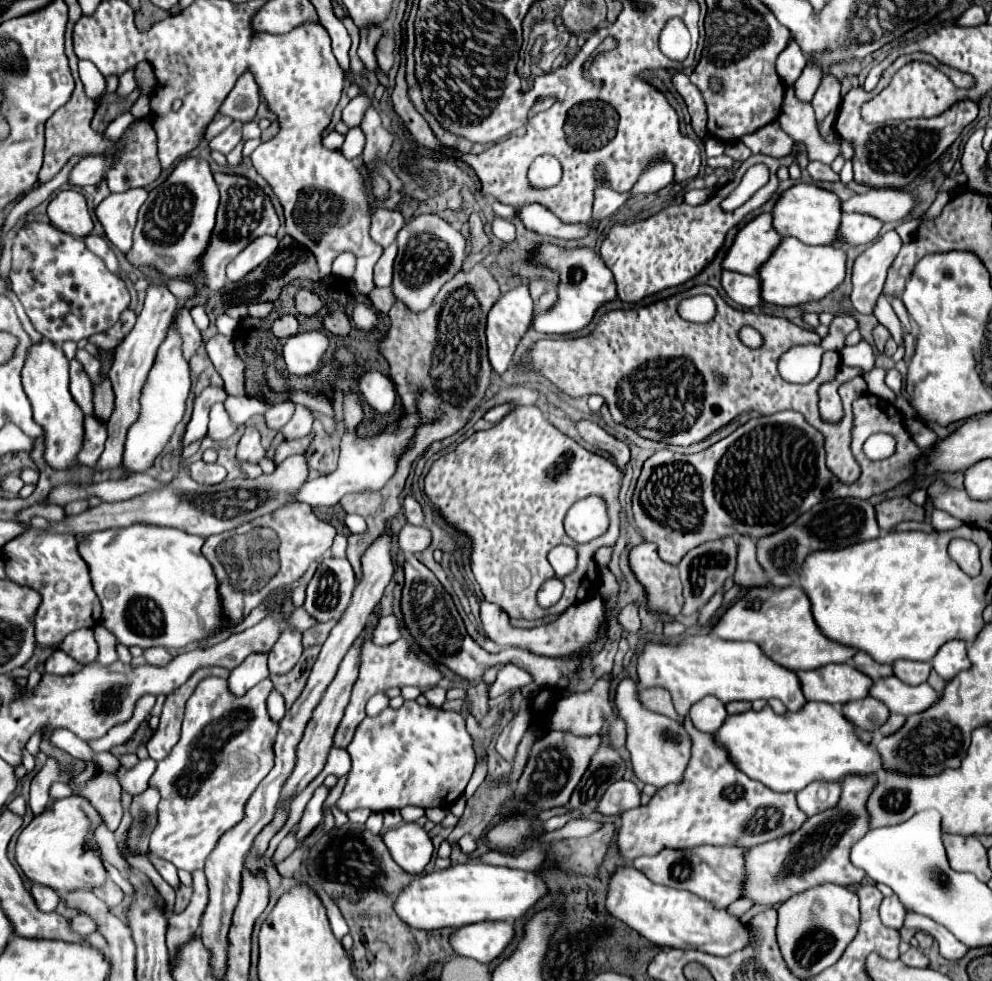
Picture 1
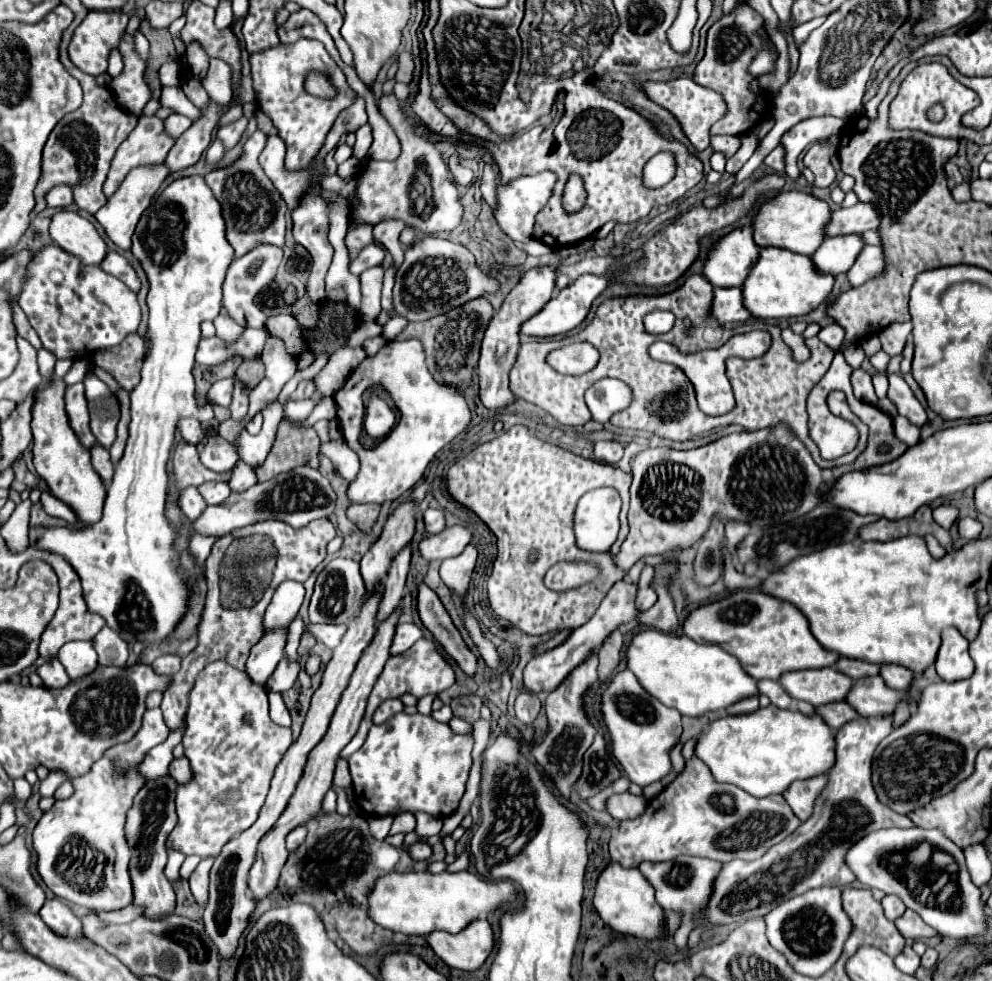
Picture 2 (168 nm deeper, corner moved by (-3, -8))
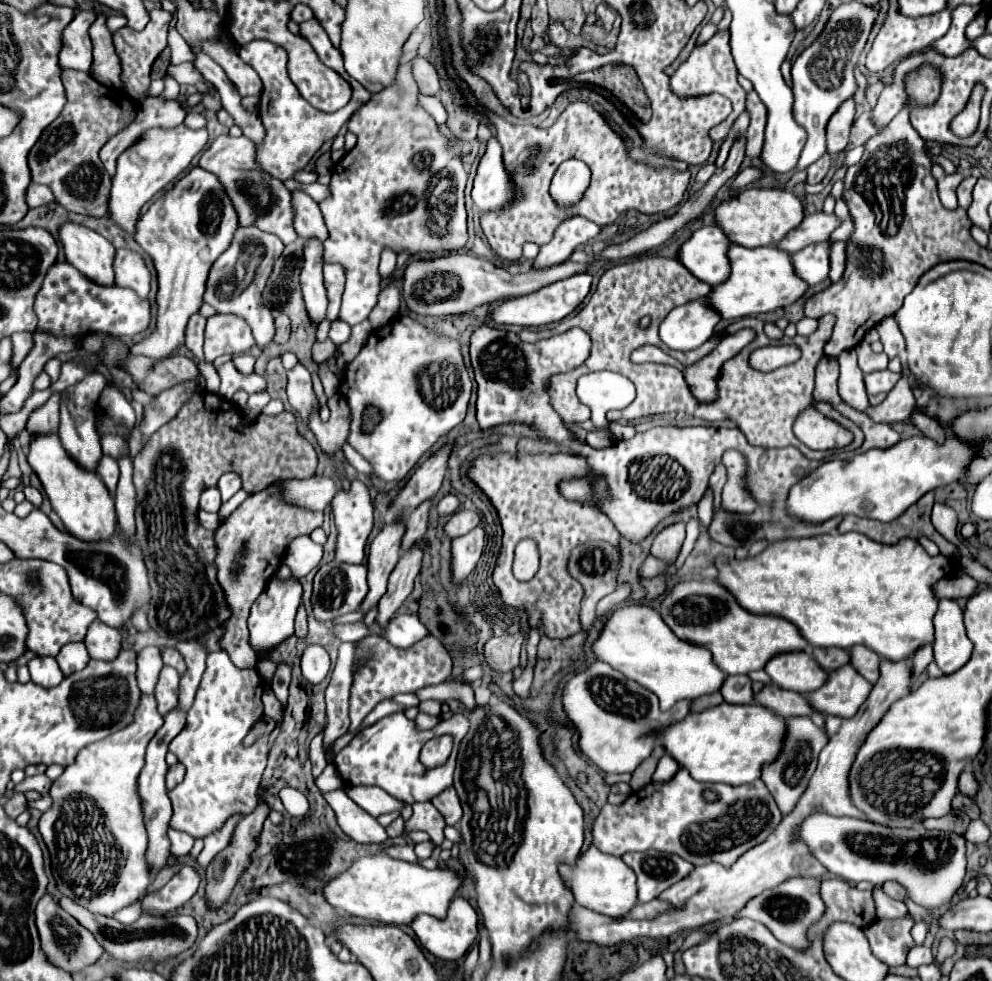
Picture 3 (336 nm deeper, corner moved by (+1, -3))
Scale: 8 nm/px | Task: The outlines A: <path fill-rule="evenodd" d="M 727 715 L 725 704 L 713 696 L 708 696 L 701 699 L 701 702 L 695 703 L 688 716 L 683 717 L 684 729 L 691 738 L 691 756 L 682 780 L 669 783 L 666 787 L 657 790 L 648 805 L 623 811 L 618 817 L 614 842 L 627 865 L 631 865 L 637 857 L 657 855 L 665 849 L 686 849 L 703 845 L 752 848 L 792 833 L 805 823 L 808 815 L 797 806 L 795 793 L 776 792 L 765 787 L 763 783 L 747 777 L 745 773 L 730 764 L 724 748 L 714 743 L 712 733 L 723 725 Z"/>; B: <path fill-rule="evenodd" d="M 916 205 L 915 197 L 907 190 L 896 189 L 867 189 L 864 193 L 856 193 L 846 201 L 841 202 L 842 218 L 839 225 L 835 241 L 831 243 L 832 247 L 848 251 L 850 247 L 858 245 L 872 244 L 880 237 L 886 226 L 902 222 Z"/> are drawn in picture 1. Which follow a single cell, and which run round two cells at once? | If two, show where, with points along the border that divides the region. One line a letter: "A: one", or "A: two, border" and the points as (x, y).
A: two, border (688, 716), (697, 729), (711, 734)
B: two, border (842, 214), (868, 214), (881, 221), (885, 226)

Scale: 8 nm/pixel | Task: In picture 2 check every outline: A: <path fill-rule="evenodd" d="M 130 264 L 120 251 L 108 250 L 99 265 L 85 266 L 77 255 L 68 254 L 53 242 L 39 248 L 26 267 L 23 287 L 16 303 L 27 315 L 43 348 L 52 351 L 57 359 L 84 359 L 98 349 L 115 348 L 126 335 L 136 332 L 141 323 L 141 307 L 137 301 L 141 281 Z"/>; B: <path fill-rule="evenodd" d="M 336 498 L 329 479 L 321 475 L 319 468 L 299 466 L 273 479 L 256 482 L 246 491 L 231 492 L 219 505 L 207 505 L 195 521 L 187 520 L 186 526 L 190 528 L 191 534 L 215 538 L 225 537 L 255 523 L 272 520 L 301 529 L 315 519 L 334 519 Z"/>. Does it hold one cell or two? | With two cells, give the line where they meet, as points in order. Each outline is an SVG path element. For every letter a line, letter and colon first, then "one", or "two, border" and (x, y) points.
A: two, border (98, 266), (119, 278), (136, 293)
B: one

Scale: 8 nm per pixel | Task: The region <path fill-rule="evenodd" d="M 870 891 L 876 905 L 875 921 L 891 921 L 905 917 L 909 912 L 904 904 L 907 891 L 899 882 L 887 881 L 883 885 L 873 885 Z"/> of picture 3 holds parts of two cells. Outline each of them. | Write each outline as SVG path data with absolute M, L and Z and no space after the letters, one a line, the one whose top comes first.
M887 881L883 884L884 893L895 900L904 901L907 897L907 891L899 882Z
M873 885L870 891L872 891L872 897L876 905L875 921L891 921L892 919L905 917L909 912L904 901L895 900L895 898L891 898L884 893L883 885Z

